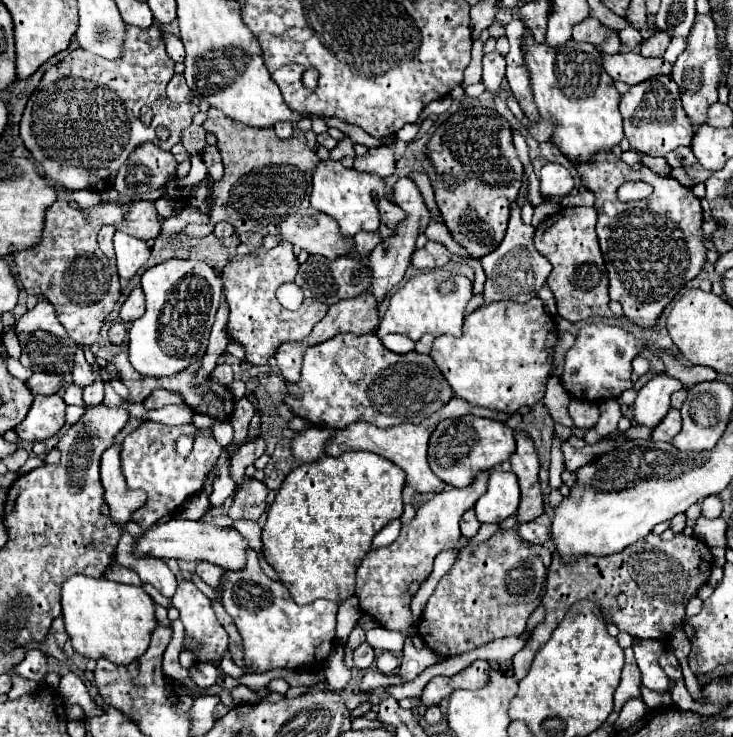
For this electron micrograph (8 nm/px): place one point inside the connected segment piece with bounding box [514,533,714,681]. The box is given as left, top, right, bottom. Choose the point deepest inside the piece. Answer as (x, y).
(643, 590)

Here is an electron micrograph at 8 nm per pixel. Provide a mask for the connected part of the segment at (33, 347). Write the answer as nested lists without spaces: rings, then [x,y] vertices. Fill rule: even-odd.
[[[40,301],[32,311],[24,313],[16,321],[16,335],[22,345],[22,359],[20,363],[32,371],[42,371],[42,373],[58,373],[66,375],[72,371],[72,359],[76,351],[80,349],[78,343],[74,343],[68,333],[64,331],[62,323],[56,319],[56,311],[48,301]]]

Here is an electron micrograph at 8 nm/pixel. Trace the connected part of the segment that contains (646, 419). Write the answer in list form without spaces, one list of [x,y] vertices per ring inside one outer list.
[[[668,375],[652,377],[638,391],[638,397],[634,403],[636,405],[636,409],[634,409],[636,423],[654,429],[670,409],[670,395],[674,391],[678,391],[680,387],[682,387],[682,383],[674,377],[668,377]]]

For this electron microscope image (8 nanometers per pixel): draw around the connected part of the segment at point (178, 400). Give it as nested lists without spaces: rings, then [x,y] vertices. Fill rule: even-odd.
[[[156,389],[146,401],[144,407],[146,409],[162,409],[166,405],[186,405],[182,395],[178,395],[176,391],[164,391],[164,389]]]

